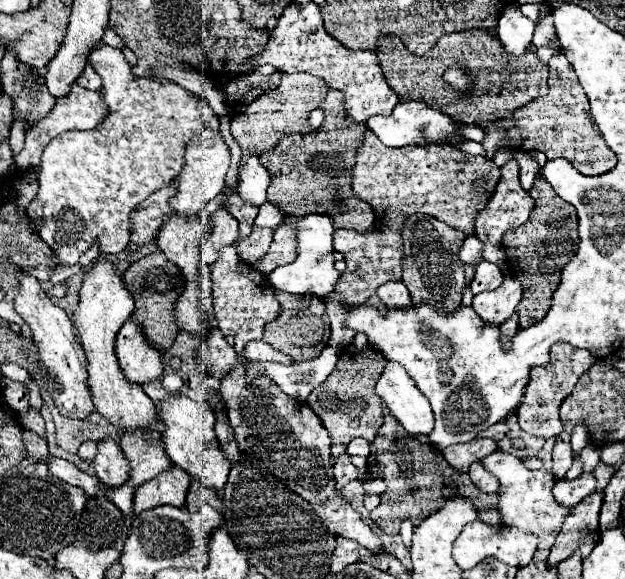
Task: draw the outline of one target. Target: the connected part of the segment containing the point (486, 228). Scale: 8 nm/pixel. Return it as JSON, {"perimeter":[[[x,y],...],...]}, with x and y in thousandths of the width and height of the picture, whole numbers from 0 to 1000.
{"perimeter":[[[811,278],[802,288],[802,309],[782,354],[763,371],[760,402],[770,416],[802,420],[808,399],[837,389],[853,361],[850,337],[827,313],[827,278]]]}

